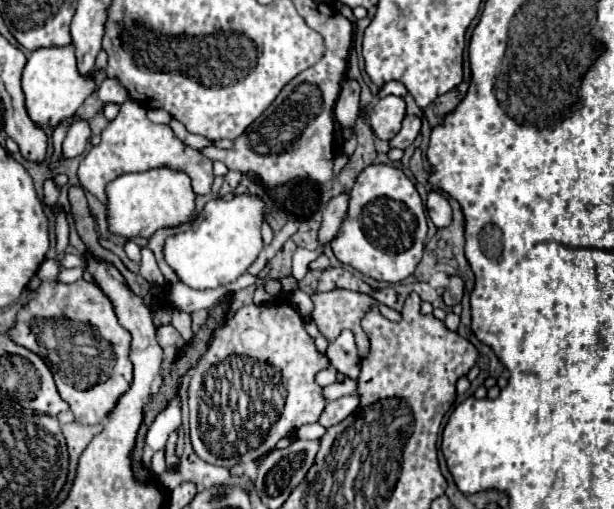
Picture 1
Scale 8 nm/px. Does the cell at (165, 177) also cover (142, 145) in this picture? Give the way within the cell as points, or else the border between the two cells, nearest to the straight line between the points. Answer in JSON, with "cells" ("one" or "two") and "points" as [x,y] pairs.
{"cells":"two","points":[[107,206],[106,187],[110,181],[126,173],[149,171],[158,167],[171,167],[187,173],[192,182],[192,189],[197,194]]}

